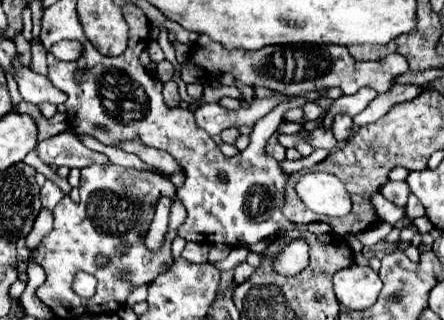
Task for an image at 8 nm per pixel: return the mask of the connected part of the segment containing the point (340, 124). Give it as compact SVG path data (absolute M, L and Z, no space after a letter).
M340 113L334 117L332 121L332 131L334 131L334 137L338 141L344 141L352 135L352 117L346 115L346 113Z

